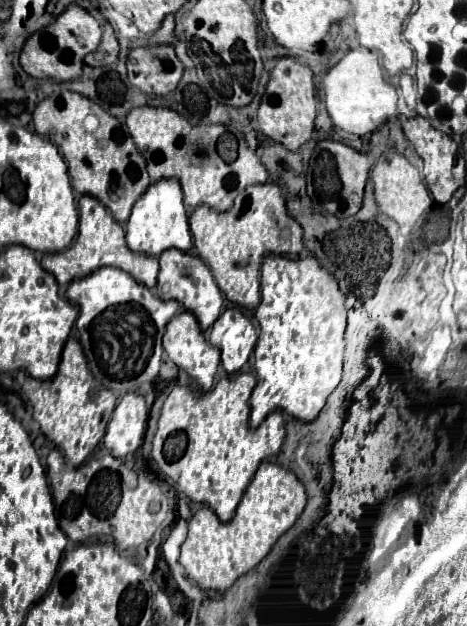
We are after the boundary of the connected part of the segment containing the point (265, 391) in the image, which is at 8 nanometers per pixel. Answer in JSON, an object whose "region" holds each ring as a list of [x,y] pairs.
{"region":[[[266,257],[260,275],[262,301],[256,309],[260,325],[254,351],[256,387],[250,397],[250,427],[258,427],[272,411],[286,411],[302,423],[318,417],[342,375],[346,309],[336,279],[308,257]]]}

